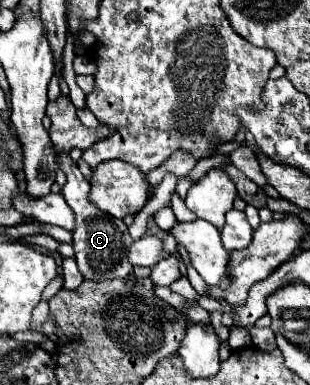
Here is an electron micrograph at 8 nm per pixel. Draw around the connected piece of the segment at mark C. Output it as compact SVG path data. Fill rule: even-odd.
M59 155L59 163L63 173L67 175L67 183L61 189L65 201L75 213L75 231L73 231L73 249L75 249L75 259L79 265L81 275L87 281L107 281L107 279L117 279L117 277L129 277L133 273L133 265L129 263L129 245L133 243L127 225L121 219L111 217L109 213L101 211L97 205L89 201L89 191L91 185L89 181L81 175L79 167L71 161L69 155Z

